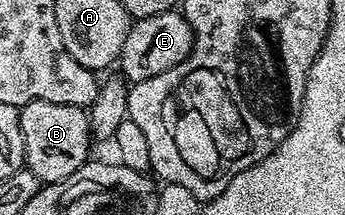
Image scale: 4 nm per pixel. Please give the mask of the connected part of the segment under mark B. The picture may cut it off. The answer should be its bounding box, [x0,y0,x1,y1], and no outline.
[18,100,91,184]

